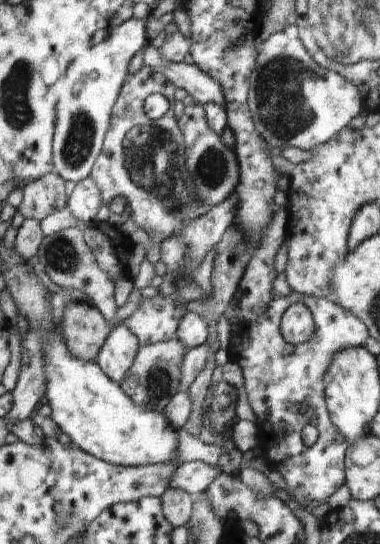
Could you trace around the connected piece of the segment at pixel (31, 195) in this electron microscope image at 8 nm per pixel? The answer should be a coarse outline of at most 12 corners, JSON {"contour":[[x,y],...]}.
{"contour":[[55,171],[23,187],[18,208],[40,222],[67,207],[66,182]]}

